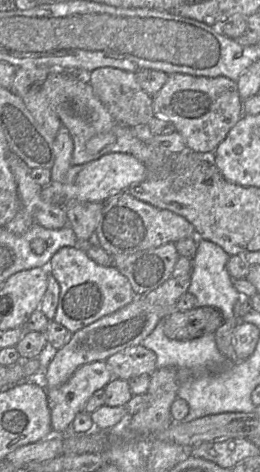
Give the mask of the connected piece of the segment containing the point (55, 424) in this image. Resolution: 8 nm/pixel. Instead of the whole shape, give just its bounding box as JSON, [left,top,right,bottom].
[46,361,113,435]

